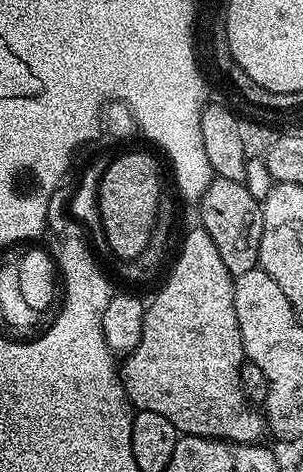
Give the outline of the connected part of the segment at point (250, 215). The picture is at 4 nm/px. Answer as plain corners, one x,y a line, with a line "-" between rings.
214,177
213,183
201,197
200,229
215,240
215,248
219,248
219,256
223,264
227,264
227,272
231,272
234,279
243,276
243,272
251,272
259,266
259,244
263,236
263,216
261,202
257,201
248,191
244,182
223,180

